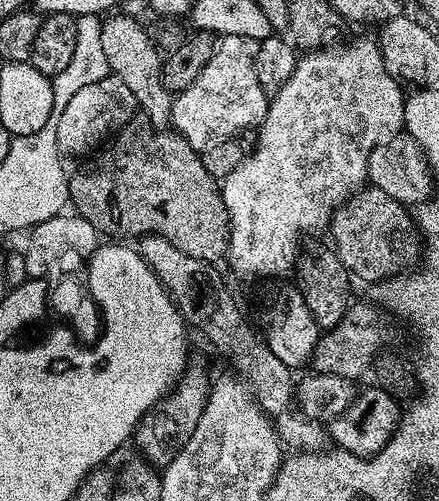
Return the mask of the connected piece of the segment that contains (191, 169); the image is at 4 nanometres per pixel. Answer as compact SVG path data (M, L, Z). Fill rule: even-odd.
M133 117L128 120L114 138L107 144L112 150L112 193L106 199L94 197L98 189L88 189L88 177L68 180L68 185L74 185L74 193L68 193L70 201L78 201L74 208L80 215L104 237L120 237L116 235L161 235L174 249L182 249L186 257L201 259L204 263L215 264L216 259L223 260L228 254L228 214L220 196L221 184L210 173L206 173L206 165L200 160L201 152L195 151L190 144L177 135L175 130L156 130L143 117Z

